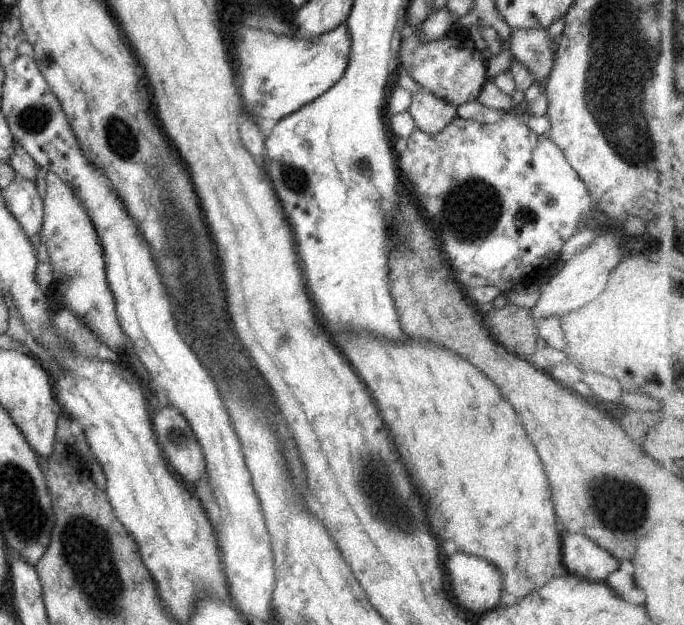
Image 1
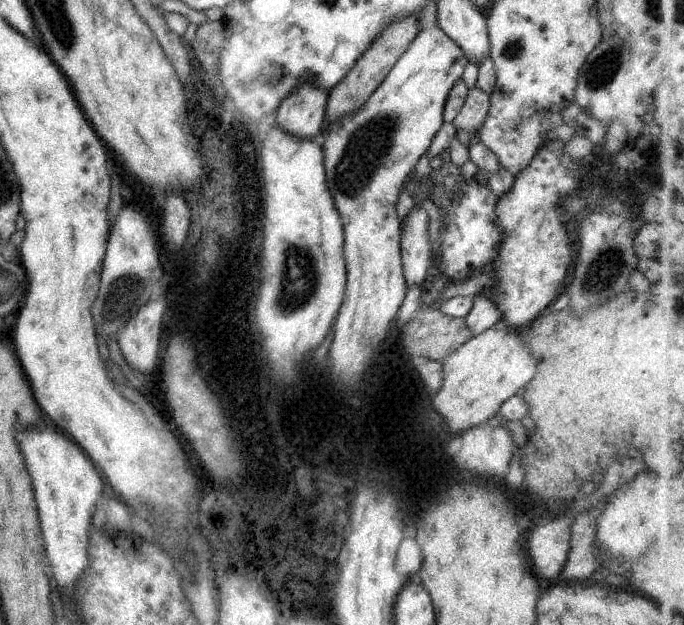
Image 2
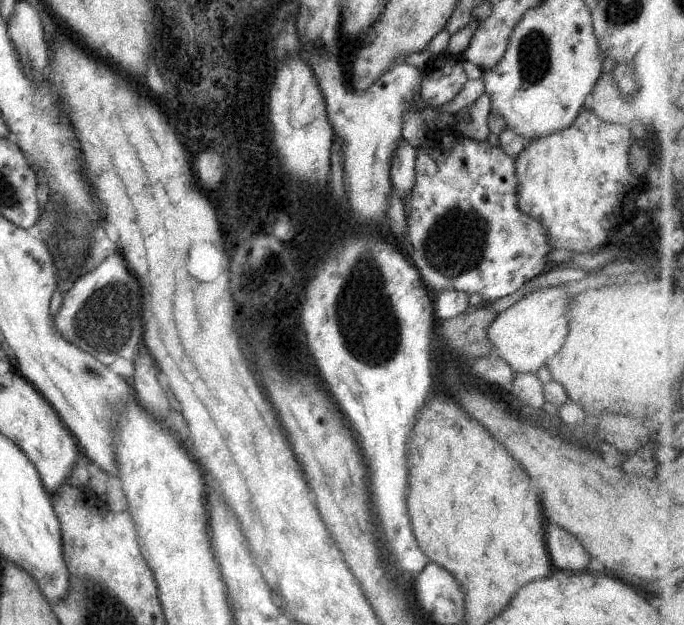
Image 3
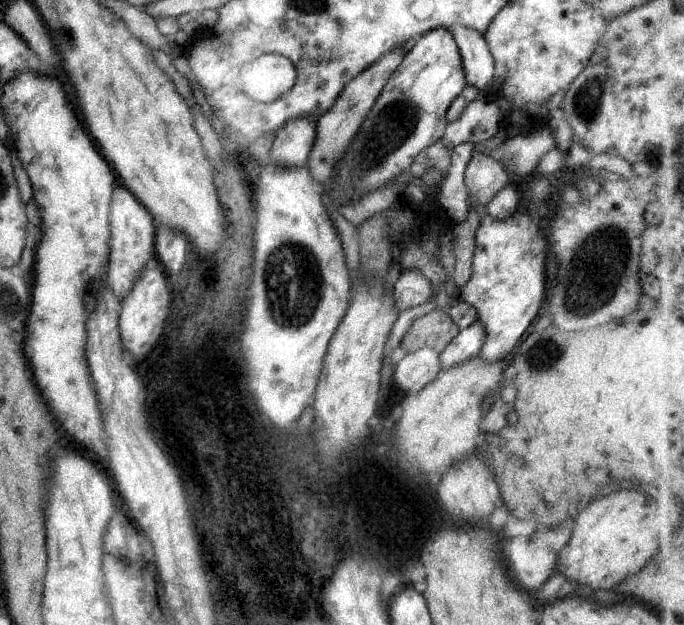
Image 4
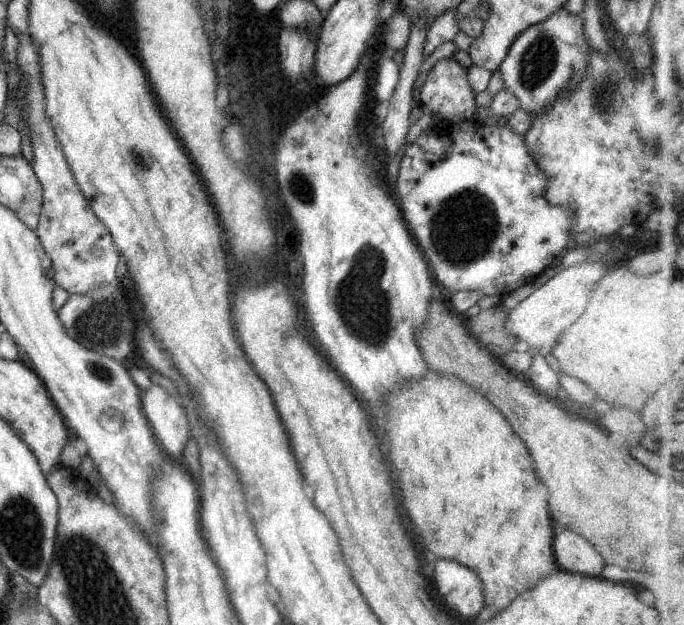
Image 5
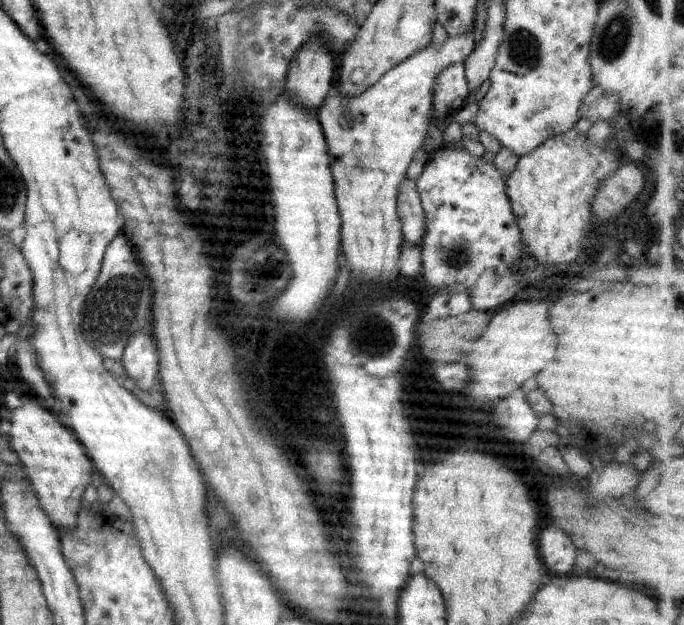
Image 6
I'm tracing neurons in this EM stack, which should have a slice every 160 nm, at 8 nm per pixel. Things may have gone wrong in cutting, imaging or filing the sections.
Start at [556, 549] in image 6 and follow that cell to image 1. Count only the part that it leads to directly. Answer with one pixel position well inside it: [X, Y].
[584, 559]

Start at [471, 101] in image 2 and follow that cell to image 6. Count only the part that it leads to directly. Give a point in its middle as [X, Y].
[477, 65]

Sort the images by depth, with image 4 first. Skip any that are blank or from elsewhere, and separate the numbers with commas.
4, 2, 6, 3, 5, 1

